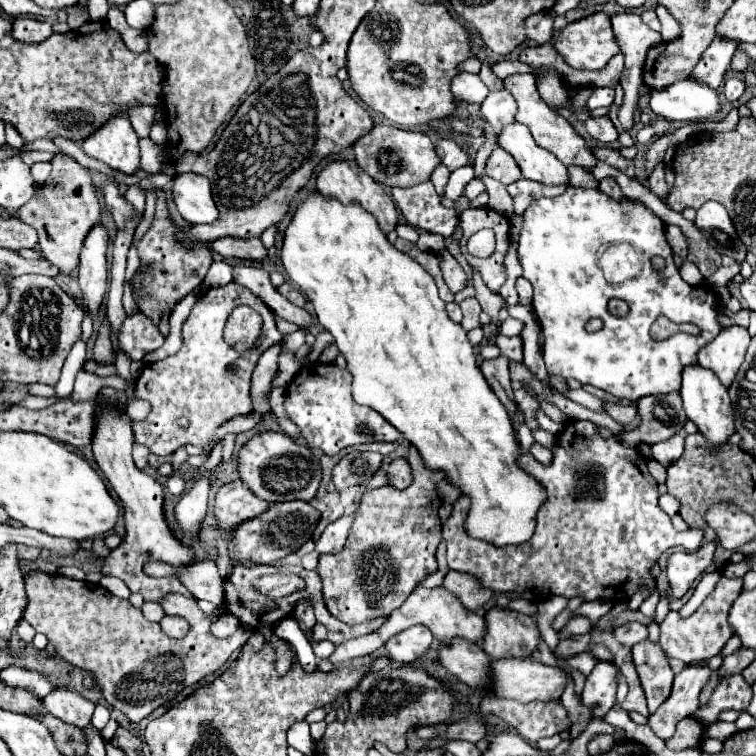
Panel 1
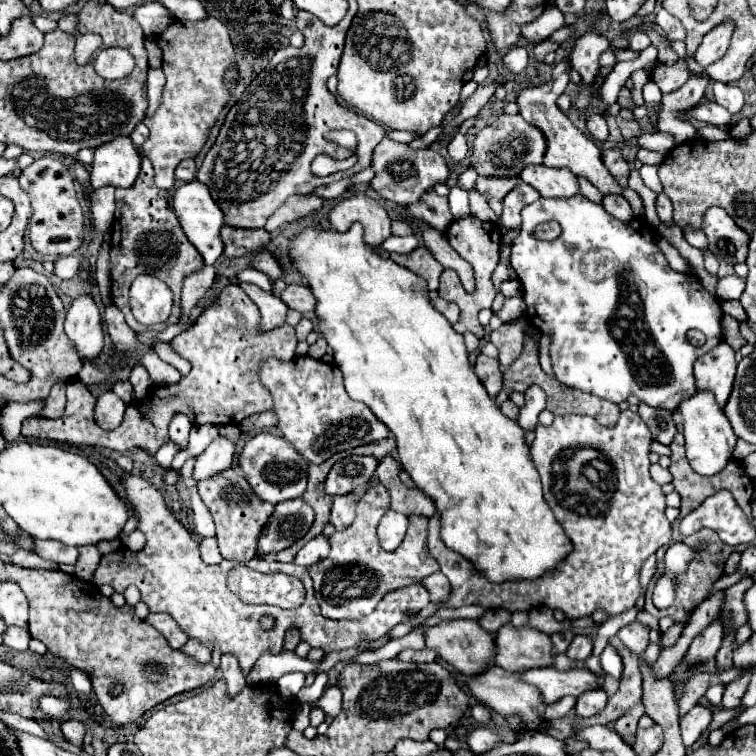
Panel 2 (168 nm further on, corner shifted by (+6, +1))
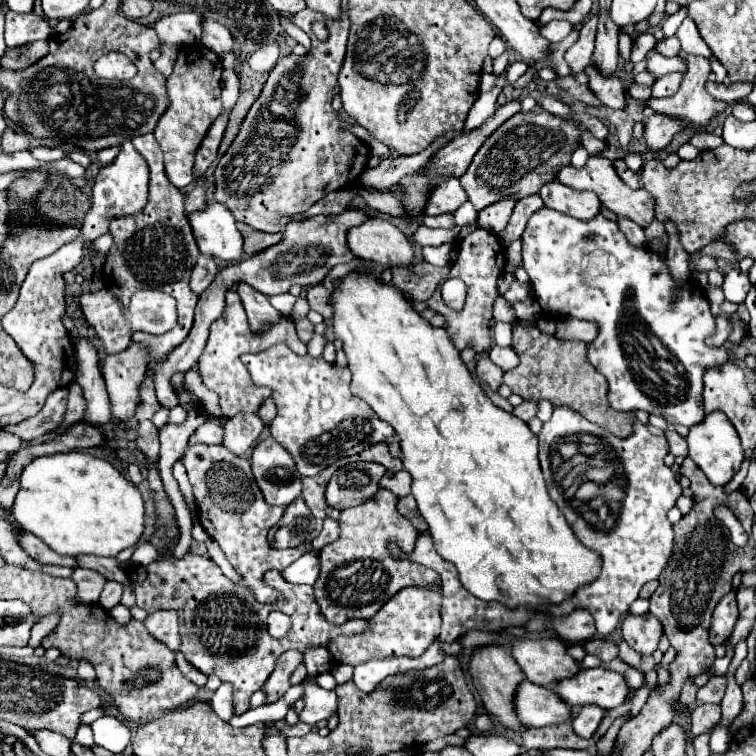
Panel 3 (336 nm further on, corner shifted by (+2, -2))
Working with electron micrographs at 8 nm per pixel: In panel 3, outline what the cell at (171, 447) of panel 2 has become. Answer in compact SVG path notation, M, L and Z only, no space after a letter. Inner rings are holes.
M206 421L190 439L190 445L196 445L196 443L222 443L224 439L224 427L220 423L212 423L212 421Z

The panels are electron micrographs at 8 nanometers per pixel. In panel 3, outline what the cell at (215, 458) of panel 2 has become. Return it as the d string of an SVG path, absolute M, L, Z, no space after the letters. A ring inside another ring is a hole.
M238 413L228 419L224 425L224 447L228 447L236 455L244 455L260 437L264 429L264 421L256 413Z

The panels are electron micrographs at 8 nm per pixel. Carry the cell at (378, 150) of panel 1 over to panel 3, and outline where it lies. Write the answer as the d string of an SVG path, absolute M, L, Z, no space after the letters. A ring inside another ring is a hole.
M446 179L444 185L436 187L428 199L426 215L444 215L444 213L456 213L464 203L468 201L468 195L464 193L458 179Z

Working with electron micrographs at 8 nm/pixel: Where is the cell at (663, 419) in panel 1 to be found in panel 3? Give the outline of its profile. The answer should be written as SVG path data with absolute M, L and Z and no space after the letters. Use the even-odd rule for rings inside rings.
M664 431L664 437L668 439L668 443L670 443L670 453L674 455L674 457L686 457L688 455L688 443L686 443L686 439L684 437L680 437L676 431Z

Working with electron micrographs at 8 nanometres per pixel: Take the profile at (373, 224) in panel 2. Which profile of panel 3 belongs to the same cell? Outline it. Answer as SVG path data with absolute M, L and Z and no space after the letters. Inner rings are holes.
M372 217L364 225L350 229L348 247L352 249L352 253L356 257L366 259L366 261L376 261L384 267L412 267L412 261L414 261L414 251L412 251L410 241L406 239L406 235L390 221L384 221L378 217Z

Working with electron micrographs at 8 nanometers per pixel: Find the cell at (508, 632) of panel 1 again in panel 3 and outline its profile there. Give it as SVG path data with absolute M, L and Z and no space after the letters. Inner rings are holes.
M526 639L526 641L516 641L512 645L512 655L516 659L516 663L520 665L520 669L524 671L526 679L536 683L536 685L544 685L550 687L562 679L570 679L580 671L580 663L574 661L572 657L568 657L566 651L566 643L562 643L560 639Z

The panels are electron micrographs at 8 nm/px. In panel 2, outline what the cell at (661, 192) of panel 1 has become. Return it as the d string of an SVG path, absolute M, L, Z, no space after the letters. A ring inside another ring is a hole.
M658 194L656 210L658 210L658 216L664 224L672 224L672 202L668 200L666 194Z

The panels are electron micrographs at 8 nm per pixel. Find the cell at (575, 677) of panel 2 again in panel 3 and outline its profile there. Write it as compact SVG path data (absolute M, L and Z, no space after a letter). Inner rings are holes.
M596 667L582 669L572 679L558 681L556 693L572 707L598 705L608 711L628 699L630 687L626 685L624 675L604 667Z

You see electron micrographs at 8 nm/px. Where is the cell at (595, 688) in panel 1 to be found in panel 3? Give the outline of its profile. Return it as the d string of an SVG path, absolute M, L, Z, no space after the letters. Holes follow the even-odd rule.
M584 705L578 711L578 715L574 717L572 727L574 727L574 731L576 731L578 737L590 739L596 733L602 717L604 717L604 711L600 707L596 707L596 705Z

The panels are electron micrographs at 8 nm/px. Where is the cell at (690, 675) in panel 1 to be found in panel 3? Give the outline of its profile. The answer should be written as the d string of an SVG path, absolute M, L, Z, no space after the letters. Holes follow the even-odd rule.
M732 589L730 593L726 593L724 599L720 599L720 603L714 609L712 627L710 627L710 643L712 645L720 645L730 637L734 623L736 623L736 617L738 617L736 591Z

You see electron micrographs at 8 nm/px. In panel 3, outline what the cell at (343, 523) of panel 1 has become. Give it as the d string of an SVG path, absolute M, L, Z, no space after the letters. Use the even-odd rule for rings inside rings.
M306 551L300 559L296 559L290 567L282 571L284 581L294 585L314 585L320 573L320 561L318 551Z

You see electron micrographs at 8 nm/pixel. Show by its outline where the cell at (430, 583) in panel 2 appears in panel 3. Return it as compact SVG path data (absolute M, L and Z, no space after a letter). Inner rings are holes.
M408 587L396 593L382 609L368 619L368 627L352 637L336 637L328 643L334 663L360 665L372 659L386 657L420 657L440 635L440 591Z

